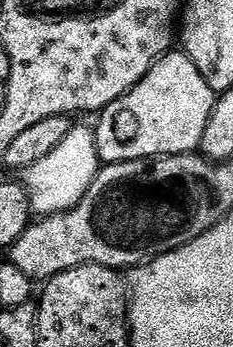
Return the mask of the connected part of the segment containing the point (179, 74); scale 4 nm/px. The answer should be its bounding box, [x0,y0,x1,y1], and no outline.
[94,50,216,165]

